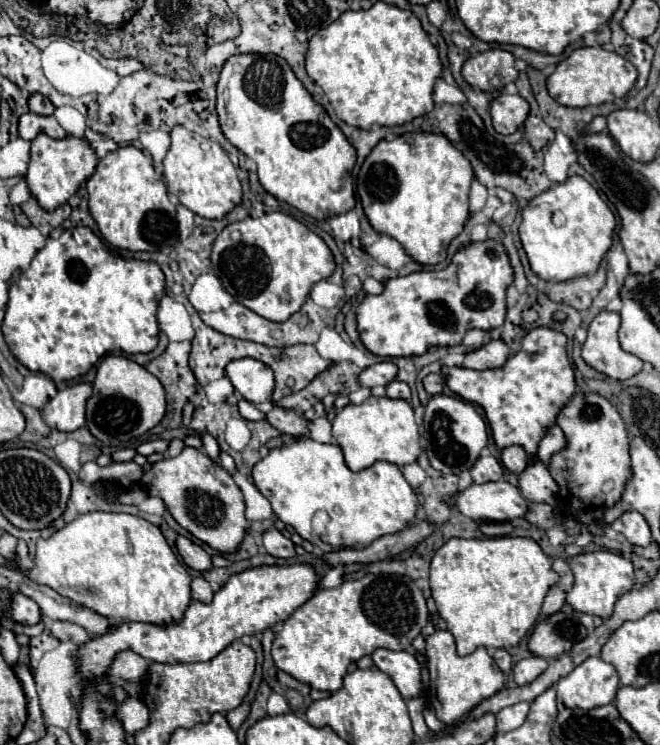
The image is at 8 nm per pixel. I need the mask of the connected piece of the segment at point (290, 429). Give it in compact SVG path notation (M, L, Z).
M273 407L267 413L267 421L279 429L285 435L293 435L293 437L303 437L309 435L309 427L307 427L307 419L303 415L299 415L297 411L291 409L283 409L283 407Z

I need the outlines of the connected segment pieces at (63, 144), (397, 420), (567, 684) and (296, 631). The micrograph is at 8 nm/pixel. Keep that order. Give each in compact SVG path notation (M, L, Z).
M39 133L31 141L31 161L27 167L25 181L31 195L41 205L41 209L55 211L57 207L65 205L69 197L77 193L79 185L83 185L93 175L95 165L97 165L97 155L83 139L77 139L77 137L51 139L49 135Z
M369 397L361 405L343 407L333 419L333 437L343 449L345 463L351 471L361 471L375 461L389 461L399 467L413 463L419 453L419 427L413 409L407 401L393 401L389 397Z
M589 657L573 673L565 675L557 685L557 697L571 709L595 709L615 699L619 675L613 665L599 657Z
M365 575L359 581L347 581L335 589L321 589L309 601L293 611L289 619L283 621L281 629L273 639L273 661L275 665L295 677L297 681L321 689L321 691L337 691L345 677L349 663L359 661L365 655L371 655L375 649L395 649L395 651L411 651L413 639L427 625L429 611L423 599L423 593L415 585L413 579L405 575Z

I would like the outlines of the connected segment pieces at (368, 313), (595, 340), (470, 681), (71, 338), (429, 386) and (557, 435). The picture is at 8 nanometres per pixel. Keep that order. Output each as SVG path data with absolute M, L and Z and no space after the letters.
M487 239L471 243L467 249L457 251L451 265L443 271L419 271L407 277L385 281L381 295L367 295L357 307L357 331L361 343L379 357L413 357L423 355L429 347L461 345L469 329L495 329L505 321L505 293L513 283L513 269L505 247L499 241Z
M601 311L589 325L589 335L583 343L583 359L587 365L613 379L629 379L641 371L643 361L621 349L617 339L619 327L619 313Z
M437 629L427 637L427 659L429 659L429 703L437 711L437 719L451 725L463 719L483 699L493 697L505 687L505 675L497 669L495 661L485 647L479 647L471 655L459 657L455 651L455 639L449 631Z
M75 227L75 229L65 229L61 237L57 239L47 239L45 247L33 257L29 269L19 277L17 283L11 285L9 289L9 303L3 319L3 335L5 341L11 349L11 353L17 357L21 365L25 365L29 371L39 371L49 375L55 383L57 381L71 381L79 375L85 375L89 367L93 367L101 357L109 353L149 353L157 347L157 335L159 335L159 325L157 325L157 305L161 297L165 295L165 275L157 263L143 263L137 259L123 259L117 253L113 253L89 227Z
M431 373L431 375L427 375L423 379L423 385L425 385L425 391L429 395L437 395L437 393L443 391L443 377L437 375L437 373Z
M553 425L553 429L549 429L549 433L545 435L545 439L541 441L537 457L543 461L545 467L549 467L549 459L551 459L551 455L553 455L553 453L559 453L561 449L565 449L565 445L567 445L567 437L563 435L561 427Z

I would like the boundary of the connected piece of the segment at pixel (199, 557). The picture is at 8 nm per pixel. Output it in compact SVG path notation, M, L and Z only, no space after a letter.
M177 535L175 547L177 547L177 553L181 555L181 559L187 567L197 569L197 571L211 569L211 557L197 543L193 543L191 539L187 539L183 535Z

